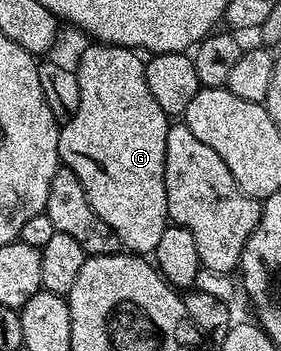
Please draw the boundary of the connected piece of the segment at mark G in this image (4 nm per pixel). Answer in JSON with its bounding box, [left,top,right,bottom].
[58,44,171,256]

